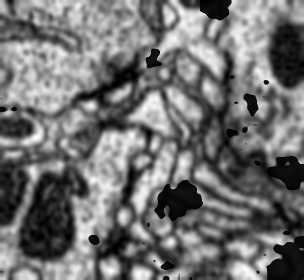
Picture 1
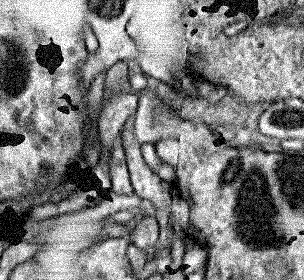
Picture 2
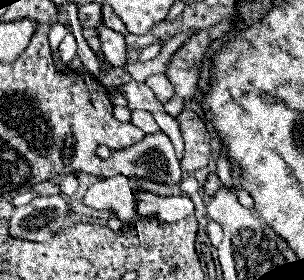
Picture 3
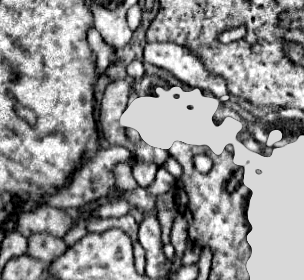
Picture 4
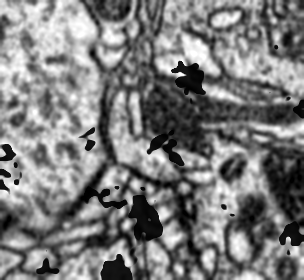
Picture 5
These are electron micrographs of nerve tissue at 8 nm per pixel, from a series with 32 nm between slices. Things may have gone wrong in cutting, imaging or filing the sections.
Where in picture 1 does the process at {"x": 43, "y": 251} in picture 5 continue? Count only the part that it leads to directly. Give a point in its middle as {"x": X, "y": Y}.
{"x": 242, "y": 249}

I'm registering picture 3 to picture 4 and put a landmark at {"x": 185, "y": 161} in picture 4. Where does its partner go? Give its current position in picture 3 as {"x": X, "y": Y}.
{"x": 108, "y": 123}

